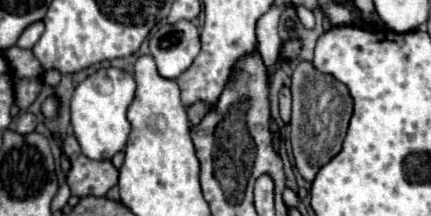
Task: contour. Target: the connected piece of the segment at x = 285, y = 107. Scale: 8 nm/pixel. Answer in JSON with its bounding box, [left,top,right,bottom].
[279,87,291,123]

